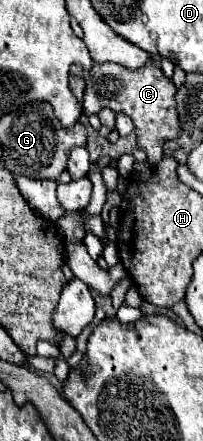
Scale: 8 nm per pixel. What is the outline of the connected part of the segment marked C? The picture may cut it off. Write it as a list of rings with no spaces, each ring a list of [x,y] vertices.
[[[149,61],[141,69],[127,69],[117,63],[103,63],[103,65],[93,65],[91,71],[85,71],[81,65],[71,67],[73,75],[83,75],[87,81],[85,93],[83,93],[83,109],[87,115],[99,113],[99,109],[109,107],[115,113],[125,113],[133,125],[135,133],[139,139],[145,139],[145,145],[137,145],[147,153],[147,161],[151,167],[155,167],[161,161],[163,155],[163,143],[177,139],[181,135],[181,123],[179,123],[179,113],[177,113],[177,103],[175,103],[175,85],[171,79],[167,79],[161,69]]]

